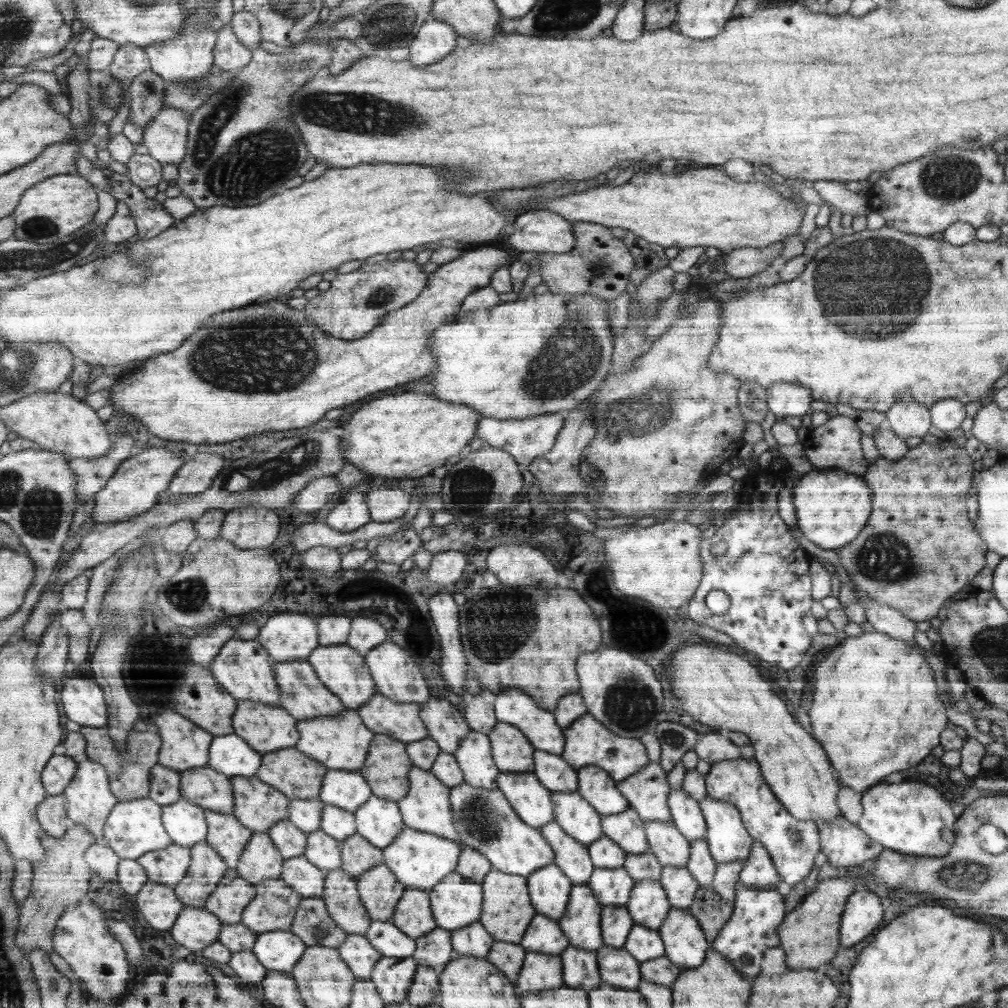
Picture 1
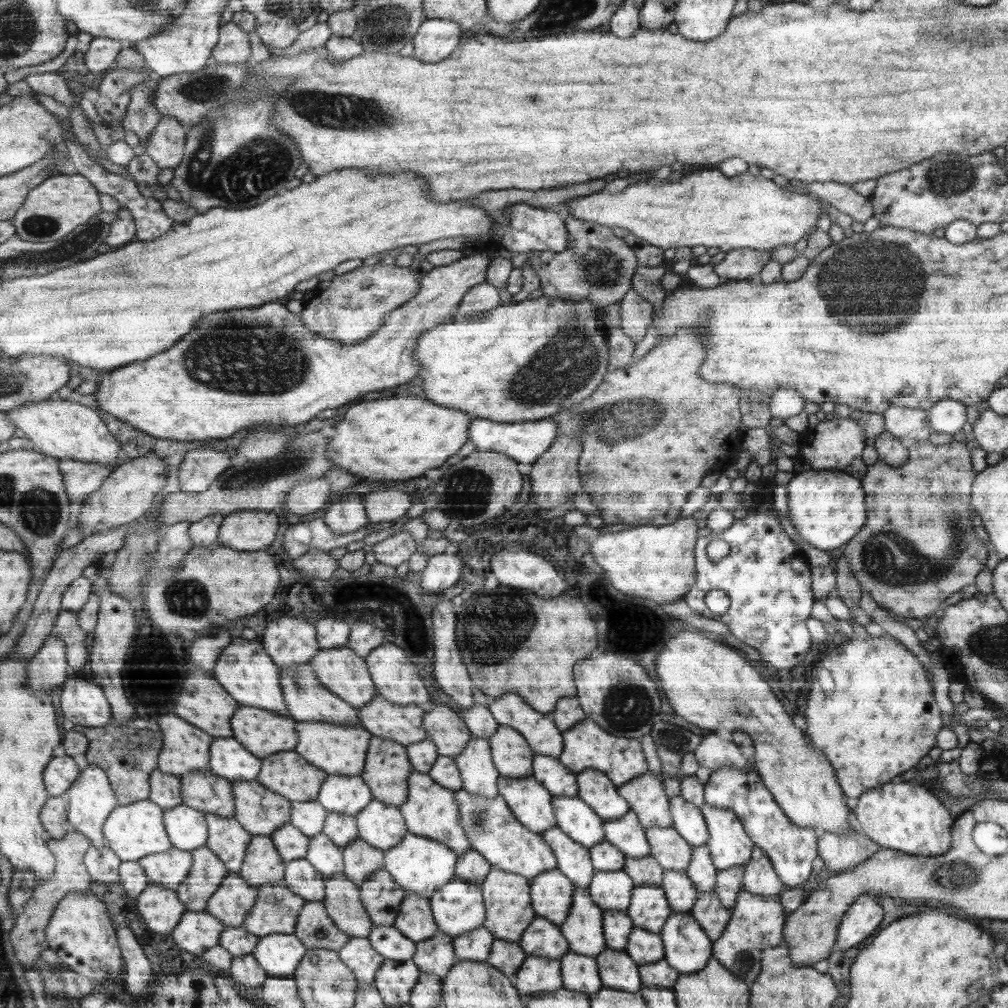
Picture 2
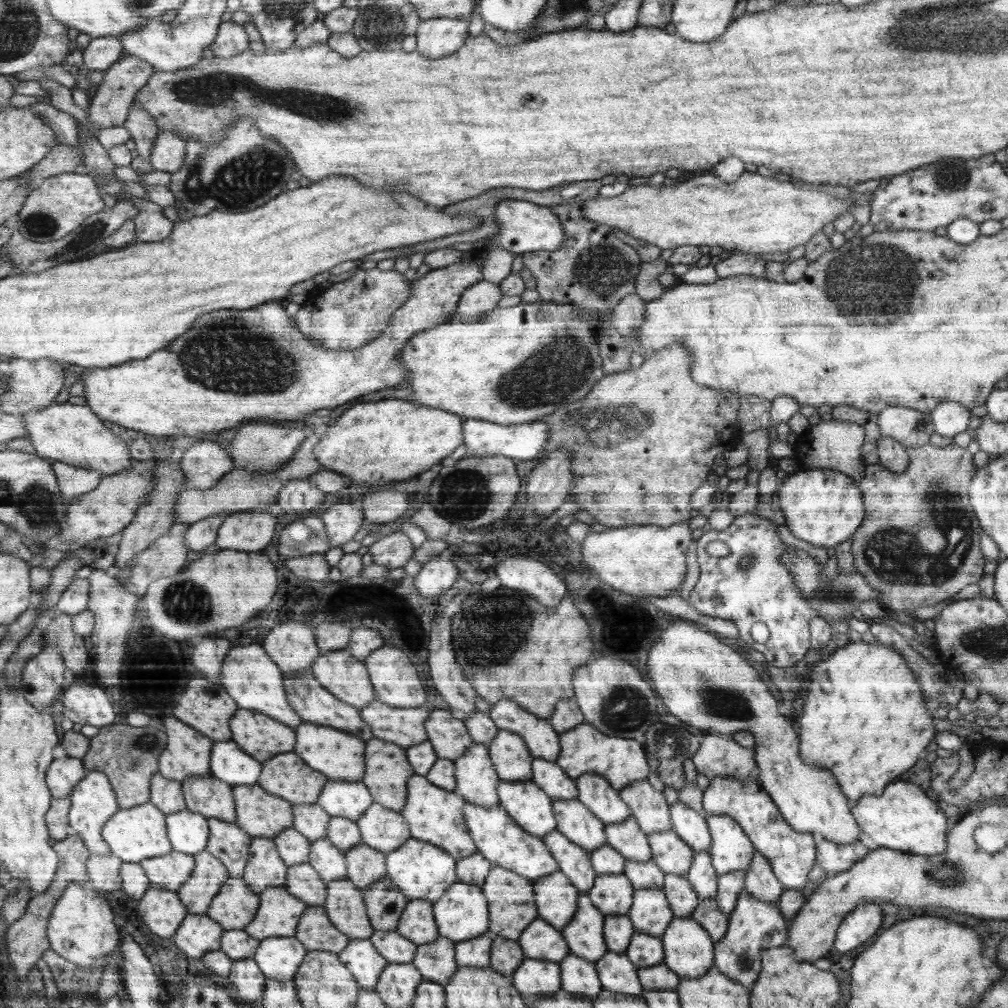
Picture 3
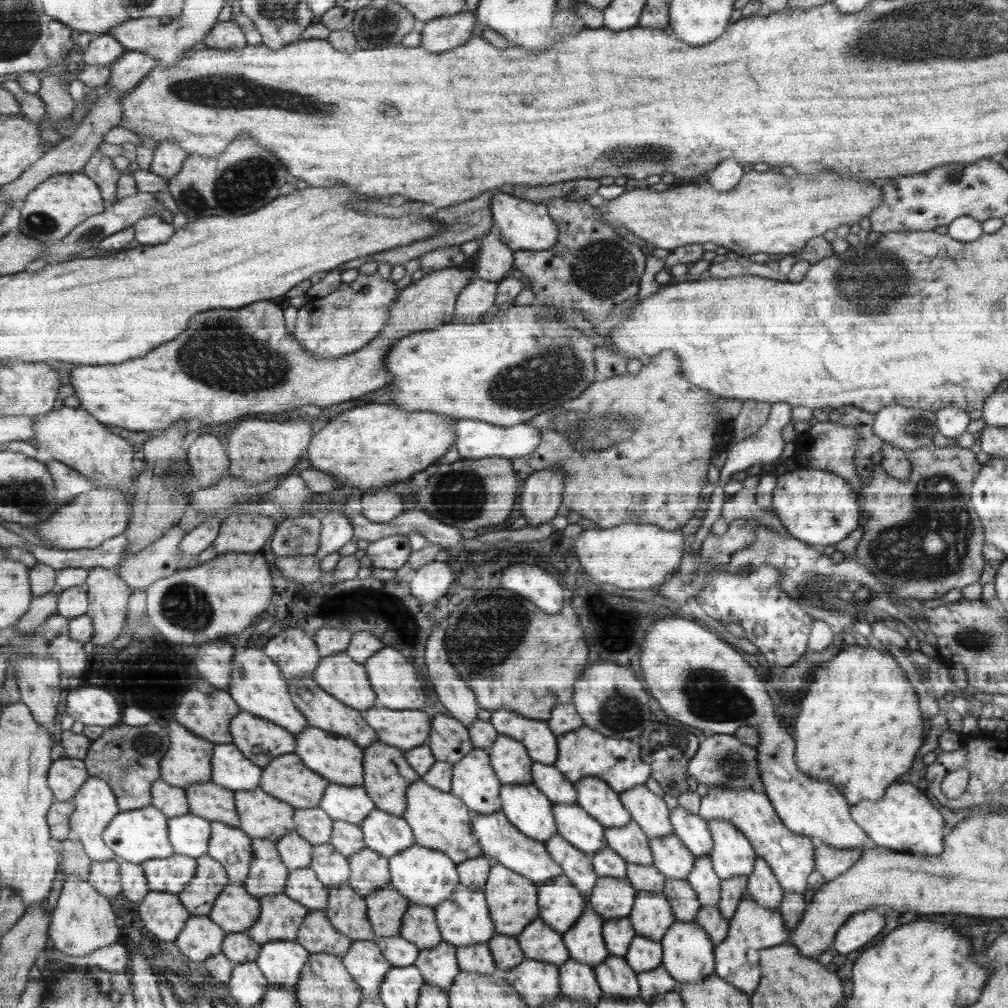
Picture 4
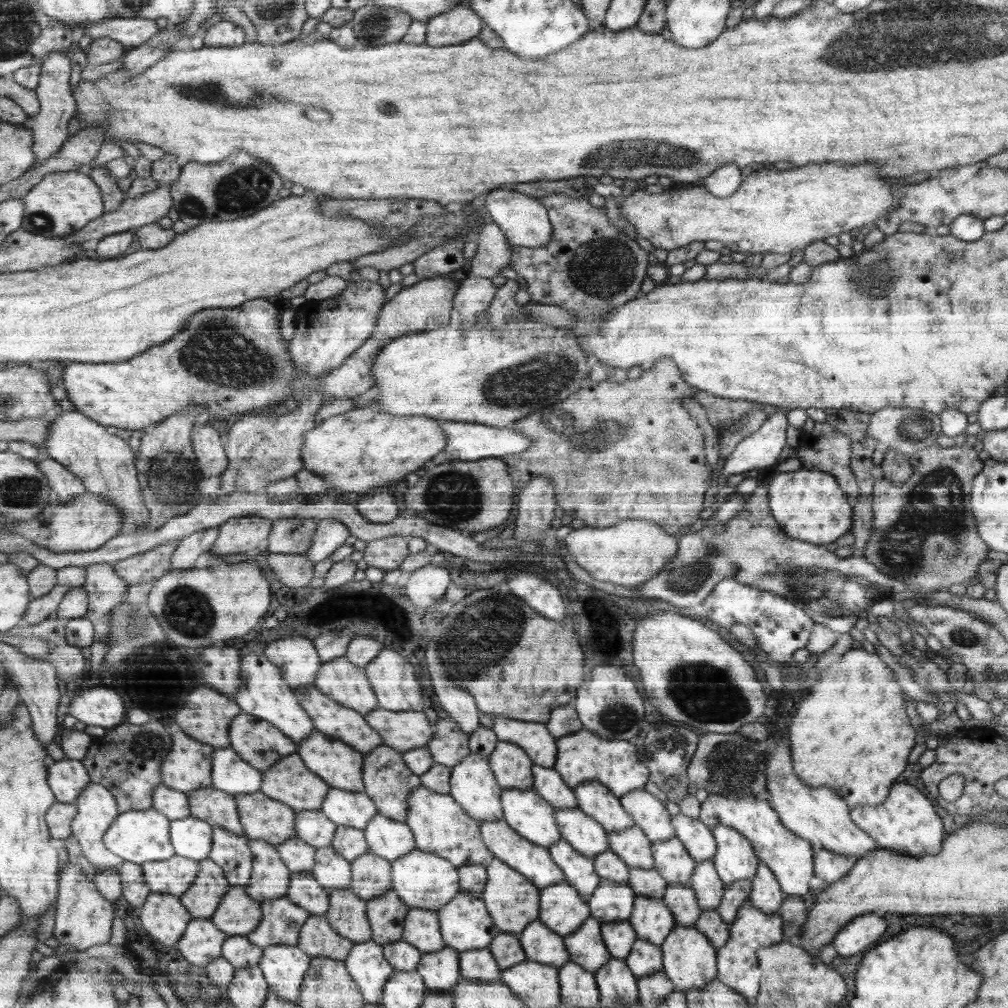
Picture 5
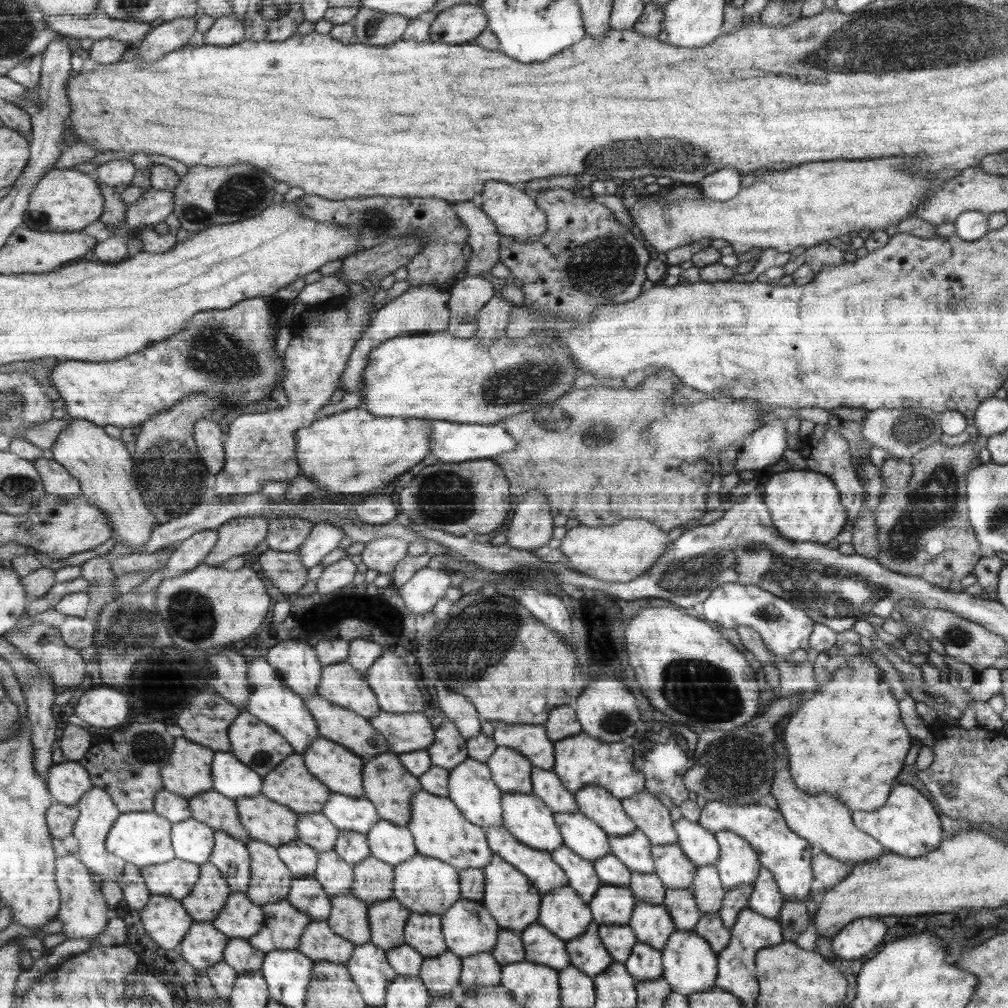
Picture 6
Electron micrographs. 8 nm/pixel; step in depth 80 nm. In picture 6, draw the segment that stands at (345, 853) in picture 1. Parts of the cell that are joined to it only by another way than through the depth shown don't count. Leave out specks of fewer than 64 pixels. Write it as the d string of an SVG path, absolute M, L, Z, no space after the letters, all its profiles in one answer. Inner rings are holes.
M371 854L368 859L353 865L351 893L366 904L386 900L393 896L393 878L393 864Z

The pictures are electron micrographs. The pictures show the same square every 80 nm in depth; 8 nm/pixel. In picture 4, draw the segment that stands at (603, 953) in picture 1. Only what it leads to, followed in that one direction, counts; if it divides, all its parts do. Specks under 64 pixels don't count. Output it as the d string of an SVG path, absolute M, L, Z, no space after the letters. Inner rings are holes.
M610 955L604 962L593 967L598 986L604 996L617 999L638 999L639 982L637 973L623 956Z

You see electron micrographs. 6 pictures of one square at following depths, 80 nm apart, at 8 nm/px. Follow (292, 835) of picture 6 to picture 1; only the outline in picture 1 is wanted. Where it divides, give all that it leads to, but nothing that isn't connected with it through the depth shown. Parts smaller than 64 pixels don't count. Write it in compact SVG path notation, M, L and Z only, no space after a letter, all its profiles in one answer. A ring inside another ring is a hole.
M256 775L250 777L238 776L232 778L233 796L236 798L236 806L233 809L233 816L237 820L256 832L268 832L282 820L289 819L289 810L292 803L285 793L278 792L272 786L260 781Z

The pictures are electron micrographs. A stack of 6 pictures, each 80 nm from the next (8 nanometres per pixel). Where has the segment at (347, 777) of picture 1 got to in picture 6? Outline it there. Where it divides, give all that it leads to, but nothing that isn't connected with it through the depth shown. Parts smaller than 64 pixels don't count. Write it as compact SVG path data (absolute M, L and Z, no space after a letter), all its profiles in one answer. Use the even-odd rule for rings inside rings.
M334 792L326 812L322 813L339 830L361 832L366 834L380 820L377 807L373 801L364 797L348 796Z

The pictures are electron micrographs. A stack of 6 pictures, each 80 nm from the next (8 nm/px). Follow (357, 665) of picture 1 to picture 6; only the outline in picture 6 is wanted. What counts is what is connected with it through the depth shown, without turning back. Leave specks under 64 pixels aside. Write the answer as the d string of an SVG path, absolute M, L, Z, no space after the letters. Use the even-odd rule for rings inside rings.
M347 661L331 664L321 672L317 693L335 705L373 718L381 710L380 701L366 677Z

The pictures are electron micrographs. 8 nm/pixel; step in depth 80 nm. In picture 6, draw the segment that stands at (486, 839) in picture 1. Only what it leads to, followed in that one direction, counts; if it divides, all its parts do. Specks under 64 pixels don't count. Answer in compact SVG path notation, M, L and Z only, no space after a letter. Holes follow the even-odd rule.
M504 826L487 828L486 833L492 851L526 873L543 896L568 886L568 877L554 862L552 853L522 844Z

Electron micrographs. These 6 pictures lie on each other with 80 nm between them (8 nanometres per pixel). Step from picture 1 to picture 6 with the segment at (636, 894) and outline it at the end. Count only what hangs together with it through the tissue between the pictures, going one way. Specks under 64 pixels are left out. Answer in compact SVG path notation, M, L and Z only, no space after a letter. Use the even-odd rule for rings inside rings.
M637 901L628 924L642 943L663 949L669 936L677 930L673 917L662 905Z

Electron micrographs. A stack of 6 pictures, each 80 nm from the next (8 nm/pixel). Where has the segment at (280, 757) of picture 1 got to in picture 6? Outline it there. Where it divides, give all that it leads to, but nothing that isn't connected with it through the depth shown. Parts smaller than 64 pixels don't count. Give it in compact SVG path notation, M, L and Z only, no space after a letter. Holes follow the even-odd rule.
M294 752L264 778L261 794L286 805L300 816L321 812L331 790L305 766L305 758Z

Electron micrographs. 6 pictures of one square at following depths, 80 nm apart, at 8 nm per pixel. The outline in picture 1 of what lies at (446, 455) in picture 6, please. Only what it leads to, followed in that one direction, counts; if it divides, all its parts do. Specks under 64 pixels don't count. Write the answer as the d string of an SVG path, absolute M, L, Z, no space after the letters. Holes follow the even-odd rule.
M550 413L525 419L497 419L481 417L477 424L478 438L482 439L483 446L501 448L509 452L518 464L529 465L534 459L545 455L557 442L557 436L564 430L564 413Z

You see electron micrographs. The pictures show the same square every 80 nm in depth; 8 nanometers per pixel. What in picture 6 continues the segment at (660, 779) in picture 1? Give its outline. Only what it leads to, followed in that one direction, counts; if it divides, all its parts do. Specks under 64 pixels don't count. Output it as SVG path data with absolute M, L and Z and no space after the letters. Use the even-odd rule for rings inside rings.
M646 791L629 796L623 800L624 810L655 845L676 843L678 836L672 828L668 808L662 806L660 799L654 798Z

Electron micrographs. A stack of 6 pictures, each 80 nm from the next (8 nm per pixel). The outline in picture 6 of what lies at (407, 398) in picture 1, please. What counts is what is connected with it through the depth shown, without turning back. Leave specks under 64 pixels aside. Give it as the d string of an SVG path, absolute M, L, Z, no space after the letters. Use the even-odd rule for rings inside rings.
M361 406L342 414L328 415L324 420L316 420L310 428L294 433L298 434L295 436L298 438L297 458L302 460L302 464L298 462L302 474L334 493L371 492L380 484L392 482L430 454L428 420L372 416Z

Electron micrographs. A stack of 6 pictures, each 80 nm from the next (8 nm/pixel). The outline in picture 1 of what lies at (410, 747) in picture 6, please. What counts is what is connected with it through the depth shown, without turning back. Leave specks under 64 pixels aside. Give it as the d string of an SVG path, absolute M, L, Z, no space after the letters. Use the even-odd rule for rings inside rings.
M377 693L364 706L358 707L356 712L361 715L366 728L373 729L378 734L392 736L396 740L402 740L402 742L409 744L428 737L427 728L419 717L420 709L419 704L402 704Z

